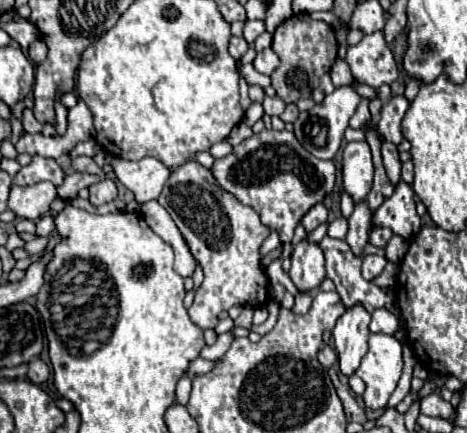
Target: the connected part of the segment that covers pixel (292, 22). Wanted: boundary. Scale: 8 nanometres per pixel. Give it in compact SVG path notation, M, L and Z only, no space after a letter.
M298 14L288 20L284 20L276 32L272 50L280 56L282 64L272 72L272 86L276 88L276 94L286 102L298 102L300 98L310 98L312 90L318 86L320 78L330 72L334 60L336 60L336 36L334 28L326 22L312 20L308 14Z

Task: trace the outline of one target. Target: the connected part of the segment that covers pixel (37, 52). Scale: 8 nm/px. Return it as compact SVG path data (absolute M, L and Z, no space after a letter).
M34 40L34 42L30 44L30 48L28 48L28 56L30 56L36 64L44 62L44 60L46 60L46 54L48 54L48 48L46 48L46 44L44 44L42 40Z

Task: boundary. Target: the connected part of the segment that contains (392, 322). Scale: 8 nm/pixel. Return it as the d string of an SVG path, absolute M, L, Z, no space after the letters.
M378 308L372 314L370 320L370 332L384 332L384 334L396 334L396 330L400 328L400 320L394 312L390 312L388 308Z

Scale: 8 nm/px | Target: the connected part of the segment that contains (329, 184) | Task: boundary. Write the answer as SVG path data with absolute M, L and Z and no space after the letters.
M264 128L262 132L252 134L250 138L234 146L228 156L214 160L214 166L210 170L222 190L236 196L238 202L254 208L262 224L280 234L280 246L260 260L262 268L282 256L282 244L292 242L294 228L298 226L302 216L314 204L322 202L324 196L332 192L336 182L334 162L310 156L310 152L306 152L302 144L298 144L294 132L288 130L278 132Z

